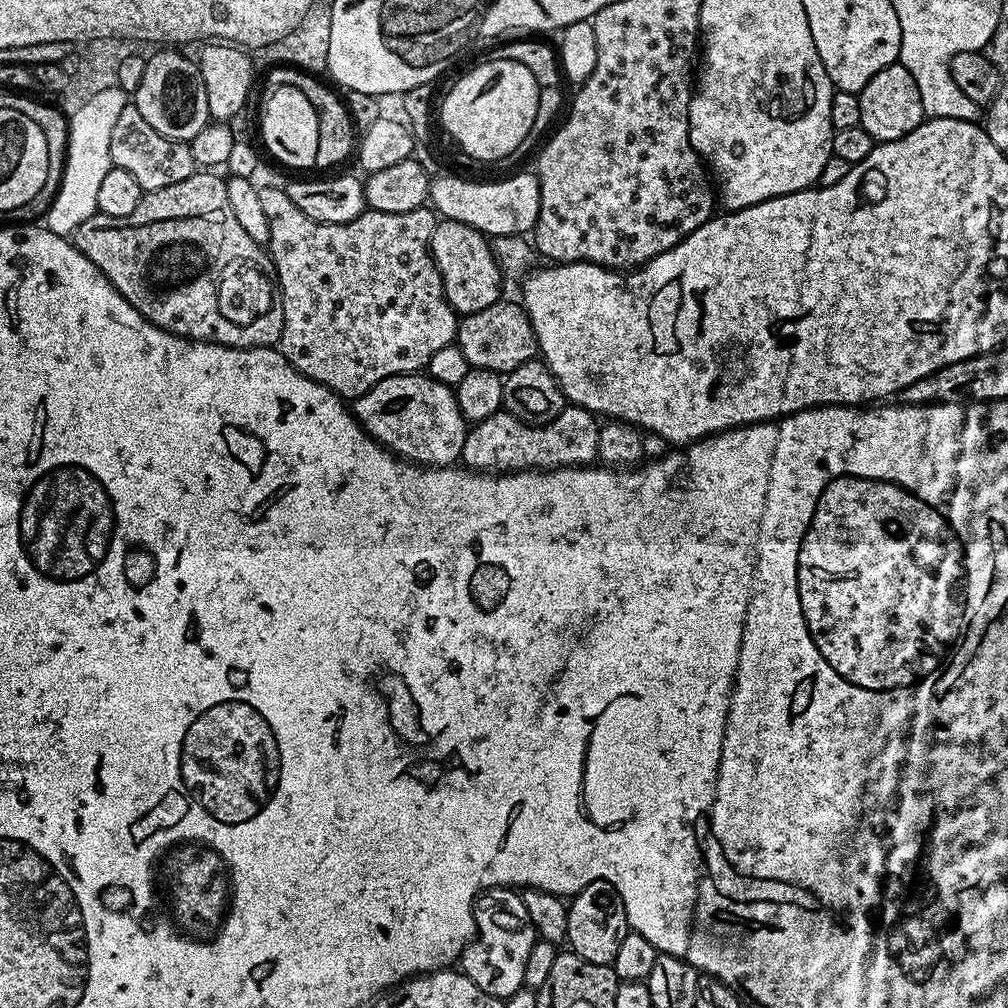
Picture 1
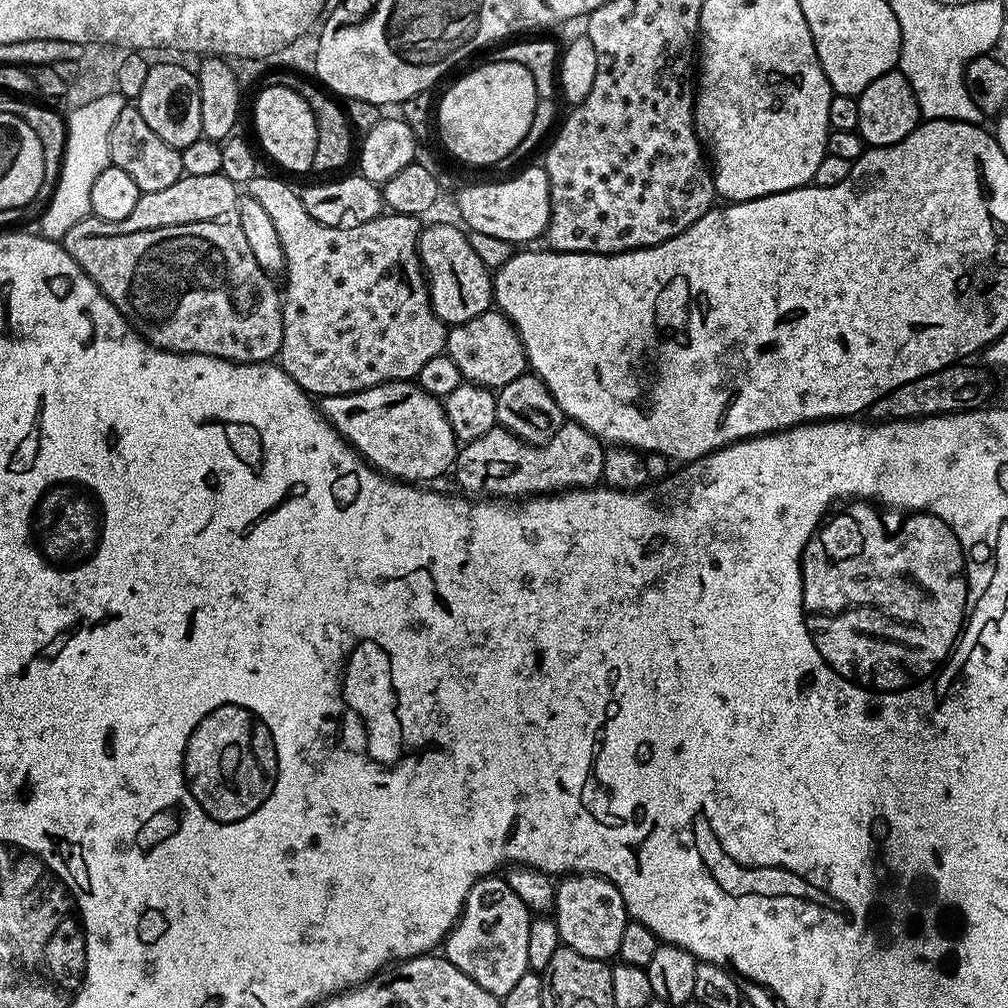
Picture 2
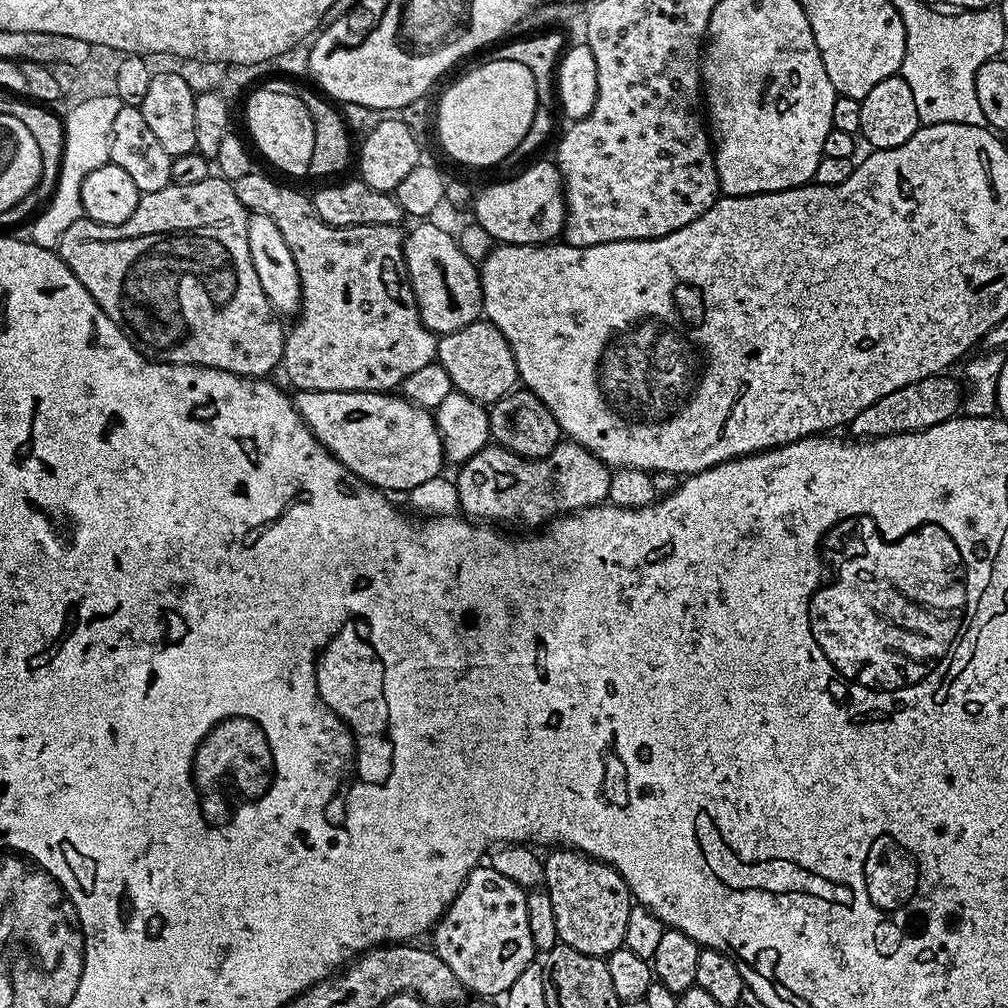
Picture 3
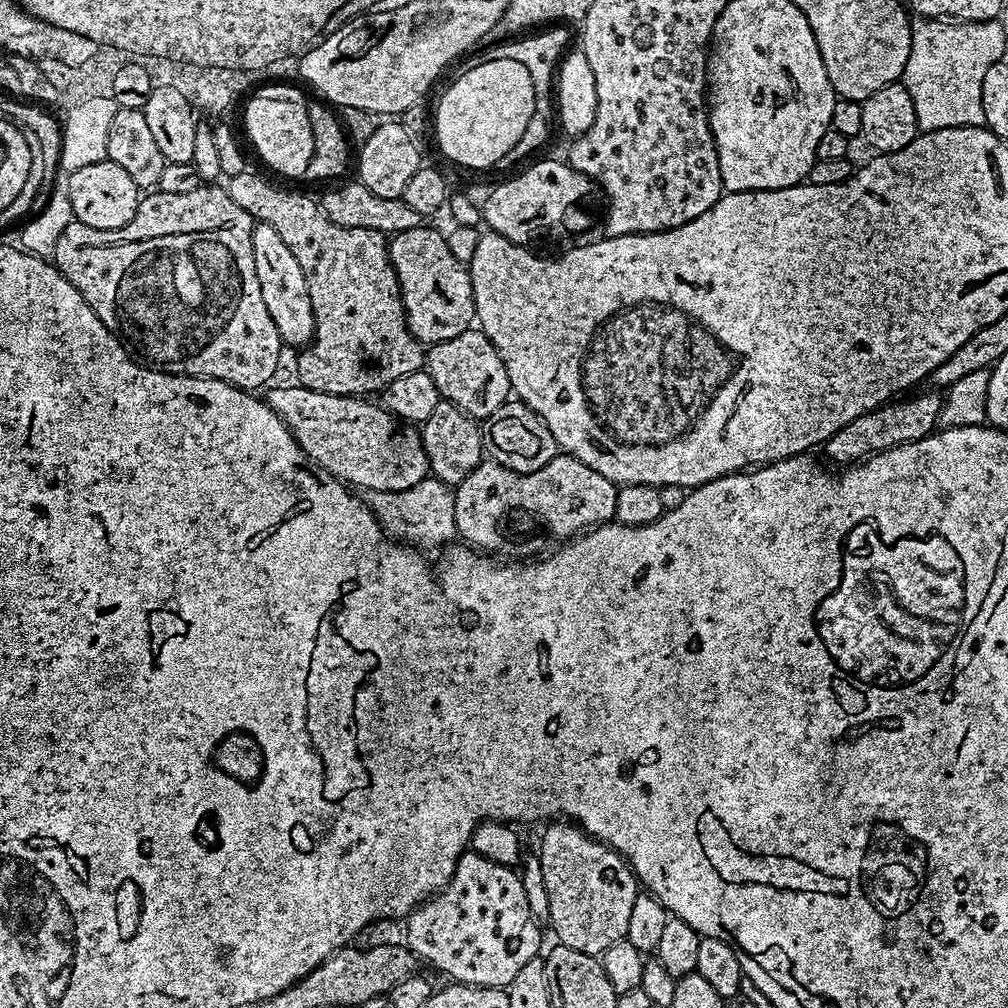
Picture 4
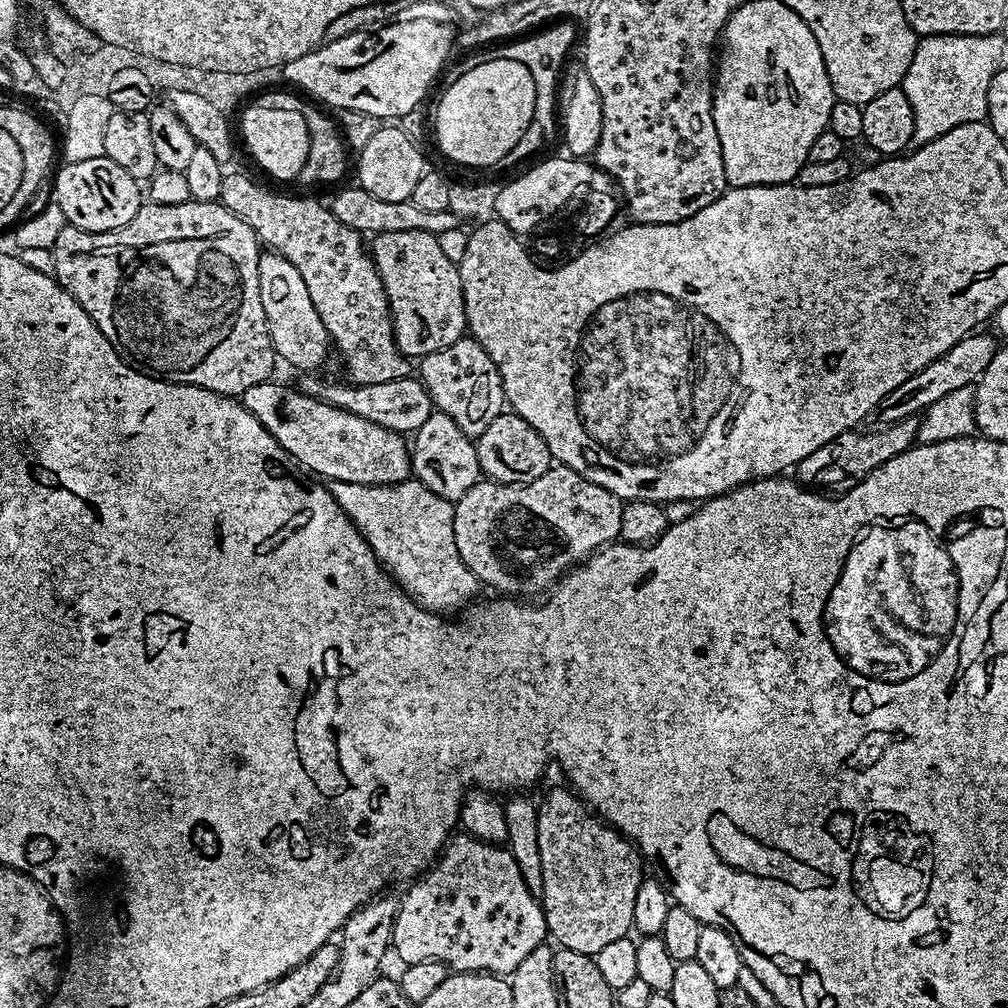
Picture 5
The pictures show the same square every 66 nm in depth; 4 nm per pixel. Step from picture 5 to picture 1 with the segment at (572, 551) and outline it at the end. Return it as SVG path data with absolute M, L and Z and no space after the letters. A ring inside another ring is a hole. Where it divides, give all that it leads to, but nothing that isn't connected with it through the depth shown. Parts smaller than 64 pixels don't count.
M566 406L543 426L533 426L501 410L469 427L460 460L469 470L493 474L588 466L597 459L600 425L601 421L593 413L575 406Z

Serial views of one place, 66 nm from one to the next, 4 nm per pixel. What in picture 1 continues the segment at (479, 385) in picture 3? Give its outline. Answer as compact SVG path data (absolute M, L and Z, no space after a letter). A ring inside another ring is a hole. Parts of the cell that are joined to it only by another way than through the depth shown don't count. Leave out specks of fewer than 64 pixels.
M507 298L497 300L494 306L478 310L463 317L456 325L456 347L462 350L466 362L474 368L507 374L513 372L522 362L537 355L536 335L523 303L511 304Z

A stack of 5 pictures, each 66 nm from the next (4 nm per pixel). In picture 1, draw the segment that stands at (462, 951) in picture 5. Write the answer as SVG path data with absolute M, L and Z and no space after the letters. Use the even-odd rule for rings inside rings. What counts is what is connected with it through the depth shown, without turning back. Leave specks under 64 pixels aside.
M488 888L476 898L474 935L462 953L462 971L482 986L486 994L501 998L513 996L524 987L526 958L530 958L530 950L537 939L523 895L512 888Z

